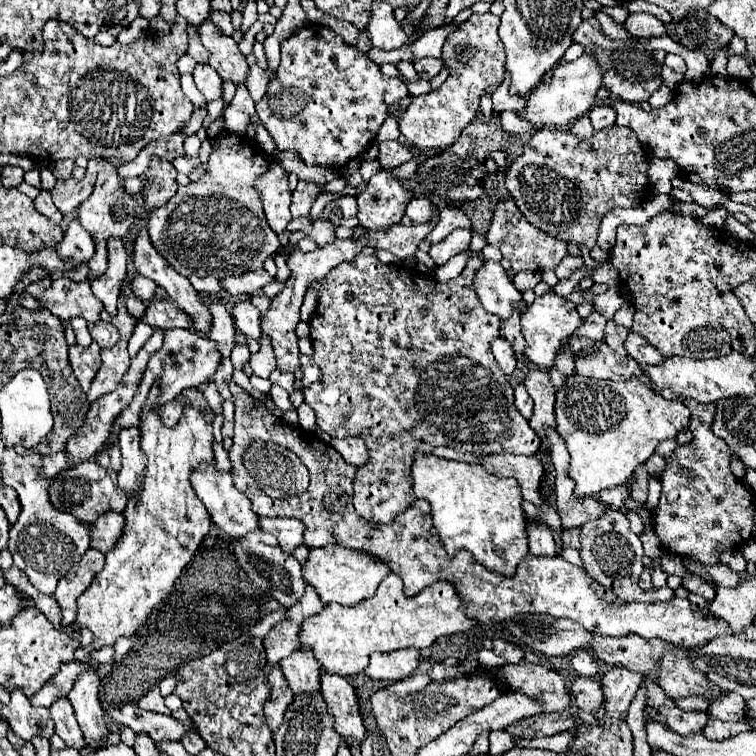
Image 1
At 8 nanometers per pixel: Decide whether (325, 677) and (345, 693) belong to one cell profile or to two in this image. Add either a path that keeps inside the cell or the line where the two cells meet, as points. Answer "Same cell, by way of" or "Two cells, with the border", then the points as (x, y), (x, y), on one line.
Same cell, by way of (335, 683)

